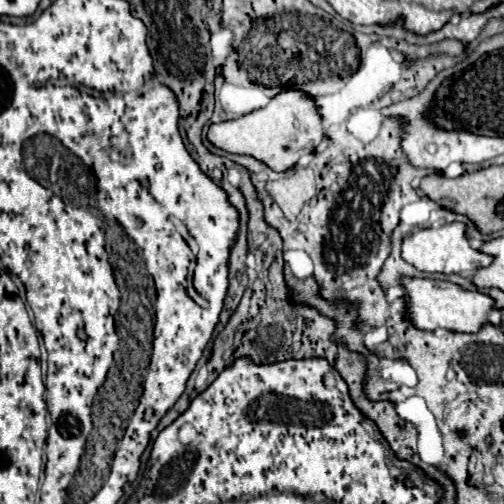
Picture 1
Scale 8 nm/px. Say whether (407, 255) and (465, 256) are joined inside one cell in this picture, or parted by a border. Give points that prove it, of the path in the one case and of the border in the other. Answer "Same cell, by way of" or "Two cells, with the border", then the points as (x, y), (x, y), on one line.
Same cell, by way of (436, 253)

